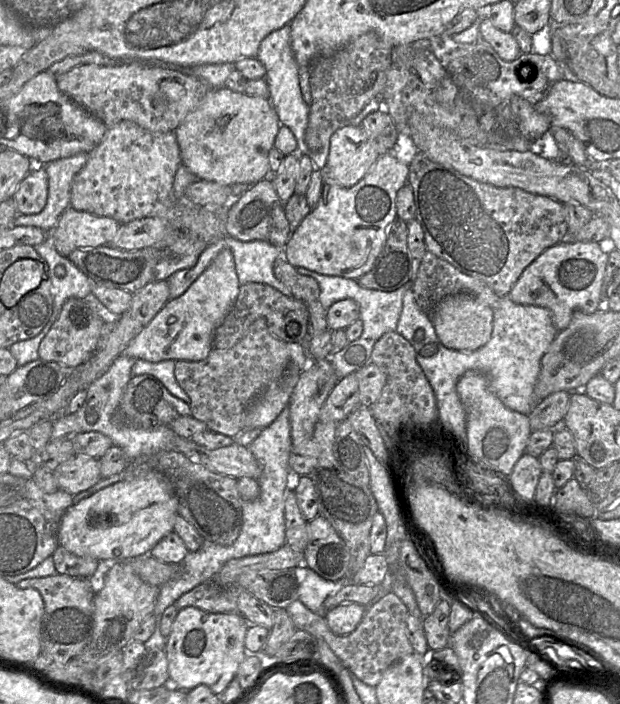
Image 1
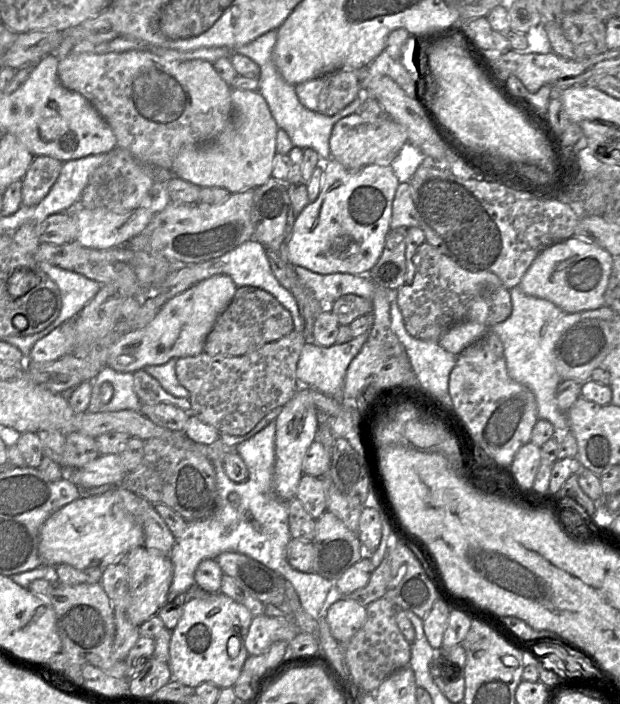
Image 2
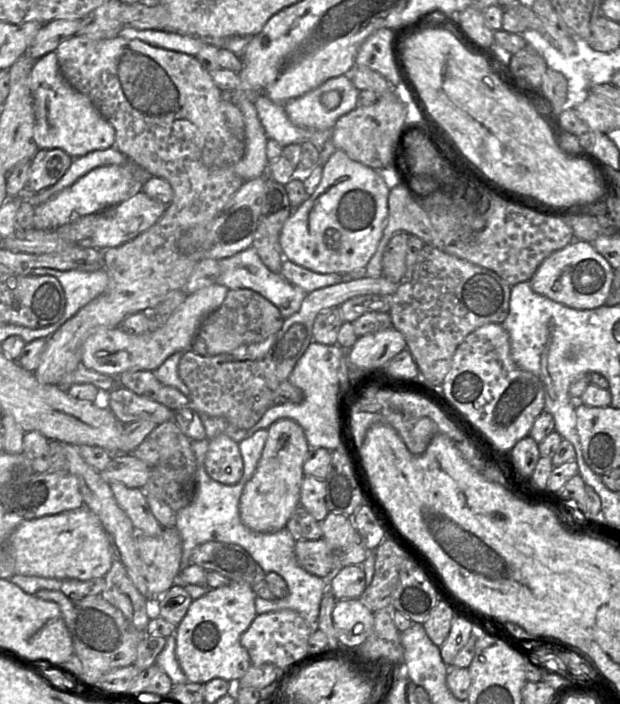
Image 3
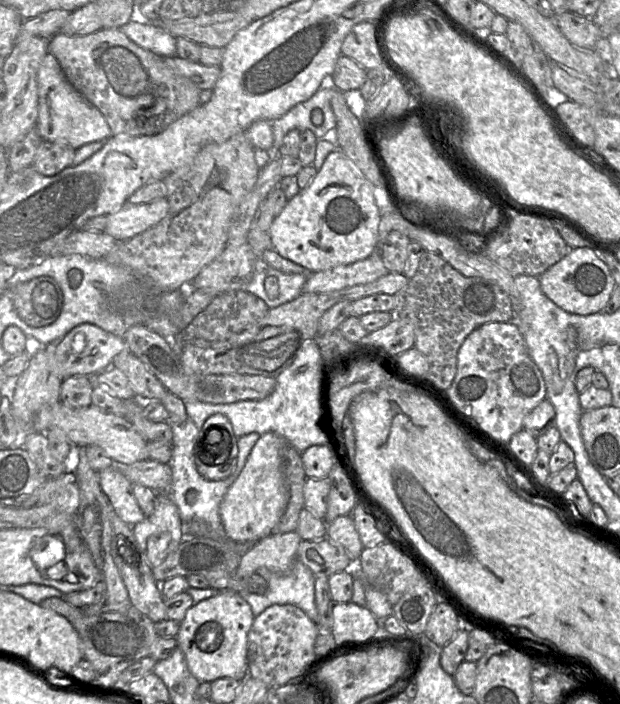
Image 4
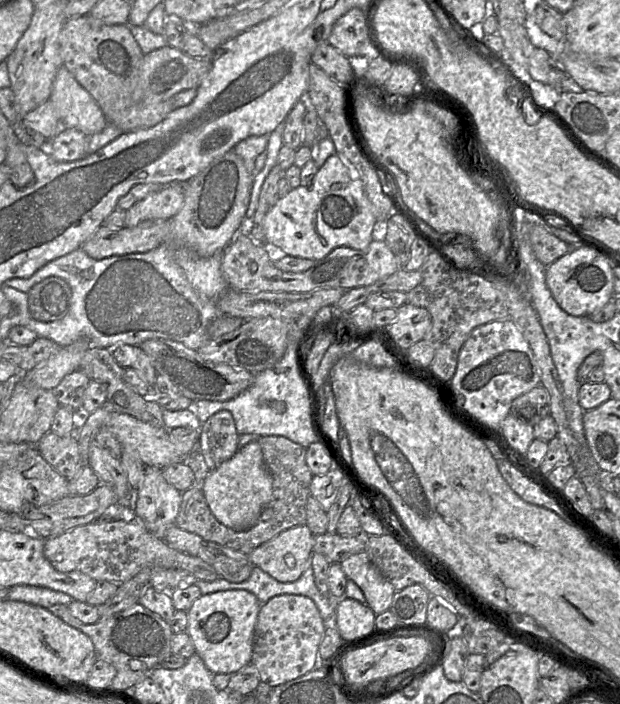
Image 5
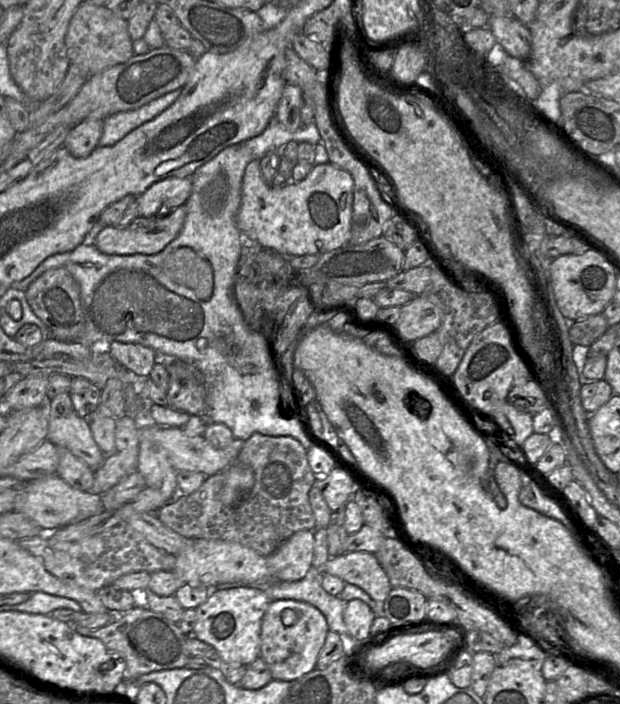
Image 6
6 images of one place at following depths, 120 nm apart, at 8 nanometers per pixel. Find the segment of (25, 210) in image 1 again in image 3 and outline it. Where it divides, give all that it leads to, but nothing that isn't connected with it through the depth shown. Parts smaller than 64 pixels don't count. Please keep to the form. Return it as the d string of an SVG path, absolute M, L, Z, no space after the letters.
M38 149L30 161L26 191L38 193L54 185L65 174L72 160L61 149Z

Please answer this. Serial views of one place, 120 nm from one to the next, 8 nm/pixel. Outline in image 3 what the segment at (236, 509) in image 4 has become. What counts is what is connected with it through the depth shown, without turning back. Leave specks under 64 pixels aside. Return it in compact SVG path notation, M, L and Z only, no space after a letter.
M282 418L270 425L261 458L239 502L240 519L246 527L270 533L287 526L291 515L300 505L303 464L309 450L304 430L294 420Z

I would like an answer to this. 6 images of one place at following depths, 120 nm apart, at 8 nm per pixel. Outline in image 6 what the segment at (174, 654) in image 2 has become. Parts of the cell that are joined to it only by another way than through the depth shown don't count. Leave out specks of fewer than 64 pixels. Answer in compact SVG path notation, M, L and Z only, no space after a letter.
M237 587L216 590L196 610L193 636L218 652L219 659L231 666L248 666L261 651L261 624L271 600L255 587Z

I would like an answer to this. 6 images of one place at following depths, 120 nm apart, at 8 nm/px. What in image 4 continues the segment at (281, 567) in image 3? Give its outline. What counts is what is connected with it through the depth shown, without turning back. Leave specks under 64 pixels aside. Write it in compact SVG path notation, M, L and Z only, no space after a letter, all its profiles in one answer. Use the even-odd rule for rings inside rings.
M190 418L180 424L171 423L171 428L173 432L172 458L168 463L172 469L172 483L168 496L177 506L184 524L194 518L198 518L207 522L216 531L225 533L219 512L220 504L229 488L239 477L251 450L261 435L254 432L238 438L238 457L234 471L225 479L213 481L201 476L196 468L194 447L199 437L200 429ZM298 558L291 572L280 575L267 568L258 568L268 582L264 594L243 590L237 592L251 606L254 617L275 604L292 604L302 609L308 617L319 625L319 615L315 601L315 574Z

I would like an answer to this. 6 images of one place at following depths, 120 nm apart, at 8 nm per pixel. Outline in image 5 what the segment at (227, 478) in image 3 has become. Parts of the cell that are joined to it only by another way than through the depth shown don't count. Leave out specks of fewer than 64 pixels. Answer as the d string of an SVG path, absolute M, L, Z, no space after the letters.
M219 411L200 428L199 449L209 470L229 460L239 449L239 434L229 411Z

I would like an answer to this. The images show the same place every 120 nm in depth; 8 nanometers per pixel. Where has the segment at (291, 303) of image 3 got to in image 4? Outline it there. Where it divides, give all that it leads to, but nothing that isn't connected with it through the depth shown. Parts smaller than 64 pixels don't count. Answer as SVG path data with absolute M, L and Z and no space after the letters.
M257 257L253 275L244 290L262 299L271 309L299 297L306 280L307 275L283 273Z

